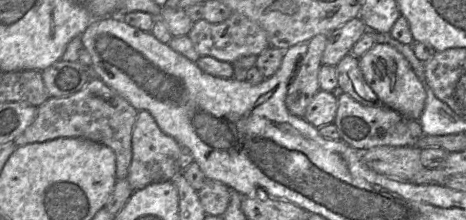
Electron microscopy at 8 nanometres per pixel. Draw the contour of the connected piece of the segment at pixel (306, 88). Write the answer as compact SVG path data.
M319 34L308 41L308 50L289 84L285 103L295 116L304 117L308 104L320 90L318 74L327 37L327 34Z

